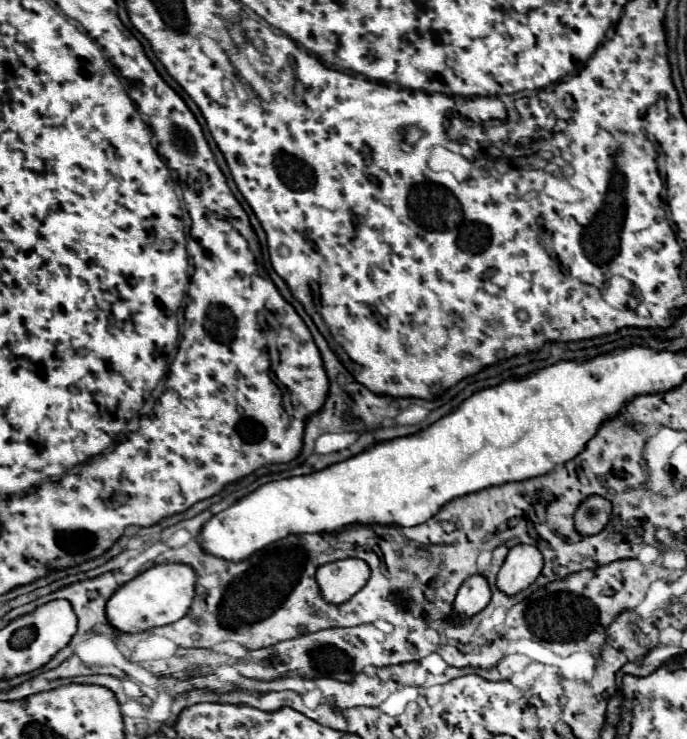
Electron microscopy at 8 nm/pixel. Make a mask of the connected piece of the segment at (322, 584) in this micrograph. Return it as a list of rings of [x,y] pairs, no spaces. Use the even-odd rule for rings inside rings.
[[[359,558],[329,562],[315,572],[315,580],[319,582],[319,592],[323,594],[323,600],[335,606],[355,596],[365,586],[367,578],[369,566]]]

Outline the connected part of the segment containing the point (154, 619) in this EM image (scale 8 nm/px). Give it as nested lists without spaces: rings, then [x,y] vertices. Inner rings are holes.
[[[161,564],[135,576],[123,584],[107,602],[107,620],[111,626],[125,634],[147,632],[157,626],[173,624],[183,618],[195,596],[195,572],[187,564]]]

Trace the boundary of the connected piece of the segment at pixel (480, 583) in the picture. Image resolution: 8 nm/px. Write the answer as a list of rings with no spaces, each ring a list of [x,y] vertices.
[[[471,576],[467,578],[453,602],[453,612],[451,612],[451,622],[455,620],[469,620],[475,614],[479,614],[491,600],[491,590],[489,584],[483,576]]]

